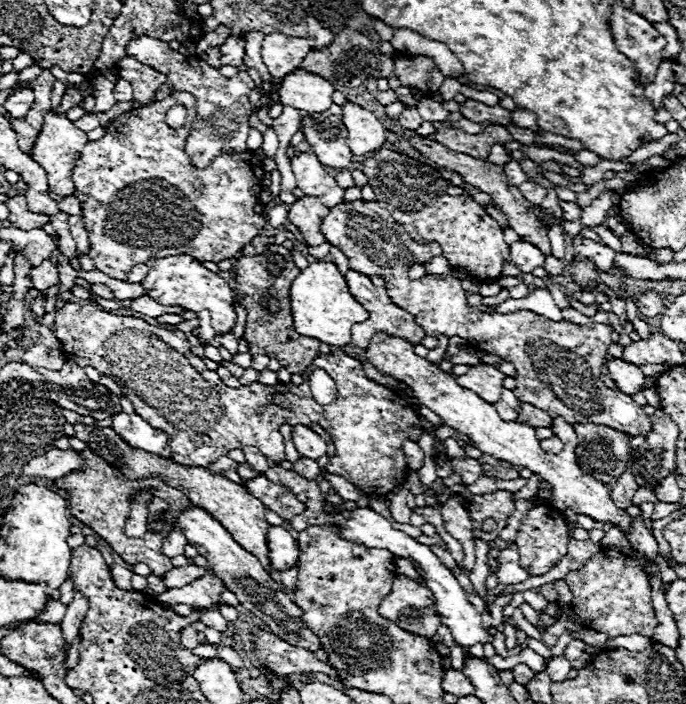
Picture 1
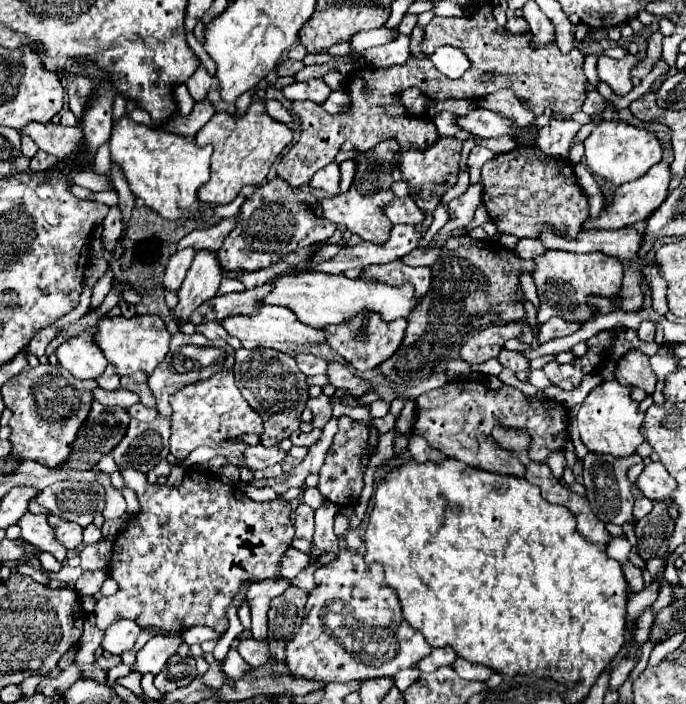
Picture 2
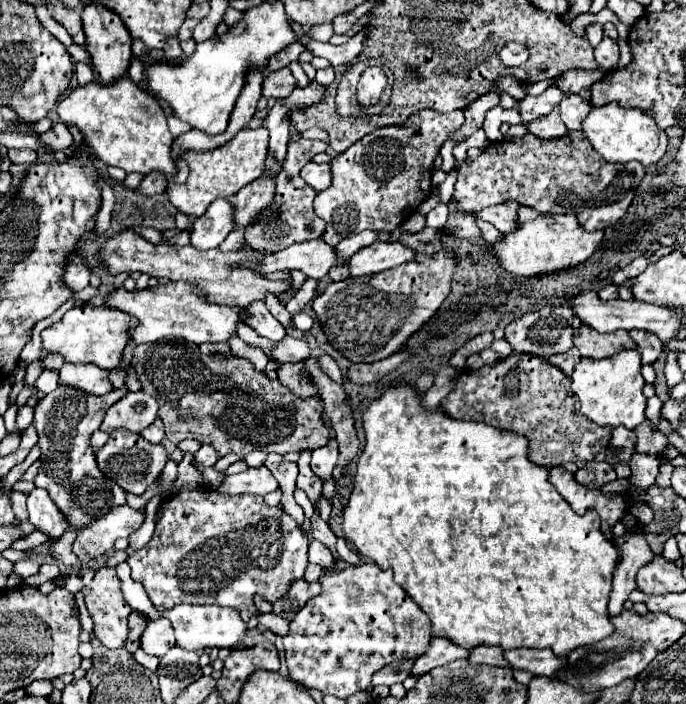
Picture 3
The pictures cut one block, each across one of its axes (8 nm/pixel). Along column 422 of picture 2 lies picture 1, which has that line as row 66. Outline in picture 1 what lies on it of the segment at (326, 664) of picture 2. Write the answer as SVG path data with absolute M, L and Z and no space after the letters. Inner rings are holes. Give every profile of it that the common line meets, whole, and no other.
M614 4L612 14L612 32L614 44L622 50L638 68L640 84L650 84L660 66L662 48L666 40L652 28L652 24L634 10L624 10L620 4Z

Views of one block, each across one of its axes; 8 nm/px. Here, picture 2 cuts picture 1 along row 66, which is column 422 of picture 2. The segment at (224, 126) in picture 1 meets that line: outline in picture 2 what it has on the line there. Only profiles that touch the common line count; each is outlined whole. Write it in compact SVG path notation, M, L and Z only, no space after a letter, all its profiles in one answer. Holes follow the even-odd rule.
M440 138L432 148L428 150L408 150L402 154L402 162L400 162L400 174L402 178L410 184L408 186L408 194L414 198L416 206L426 214L432 216L440 198L444 196L444 192L456 184L458 180L458 164L460 164L460 150L462 150L462 142L452 140L452 138Z

